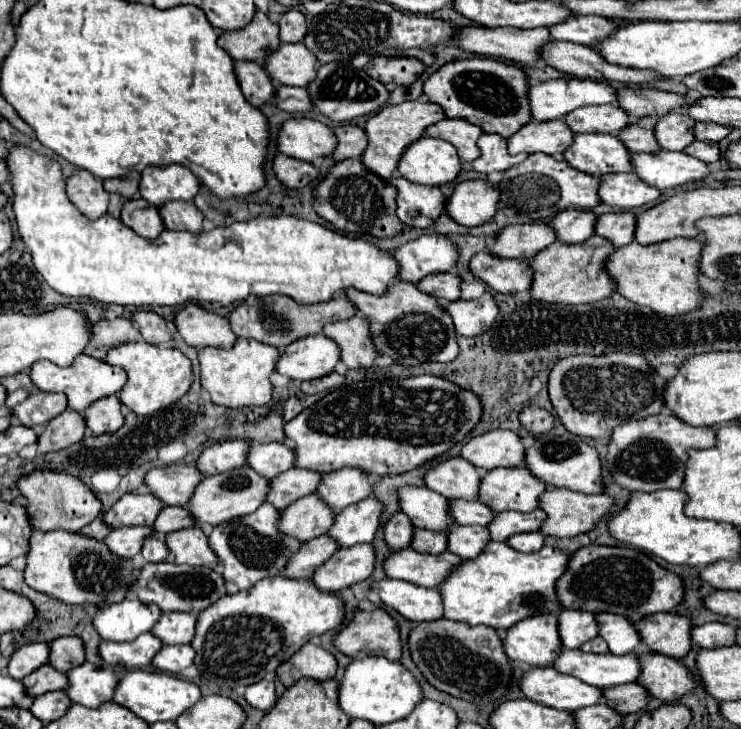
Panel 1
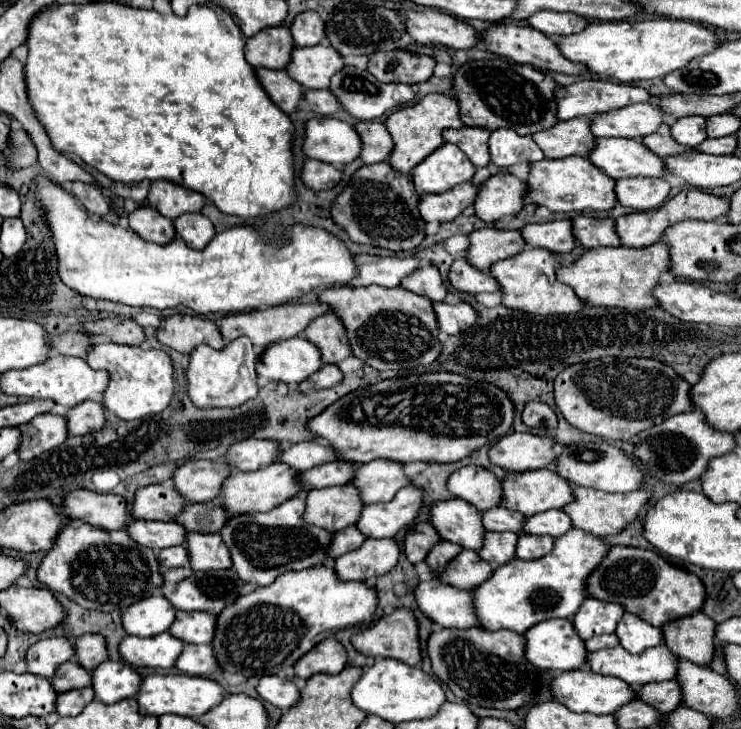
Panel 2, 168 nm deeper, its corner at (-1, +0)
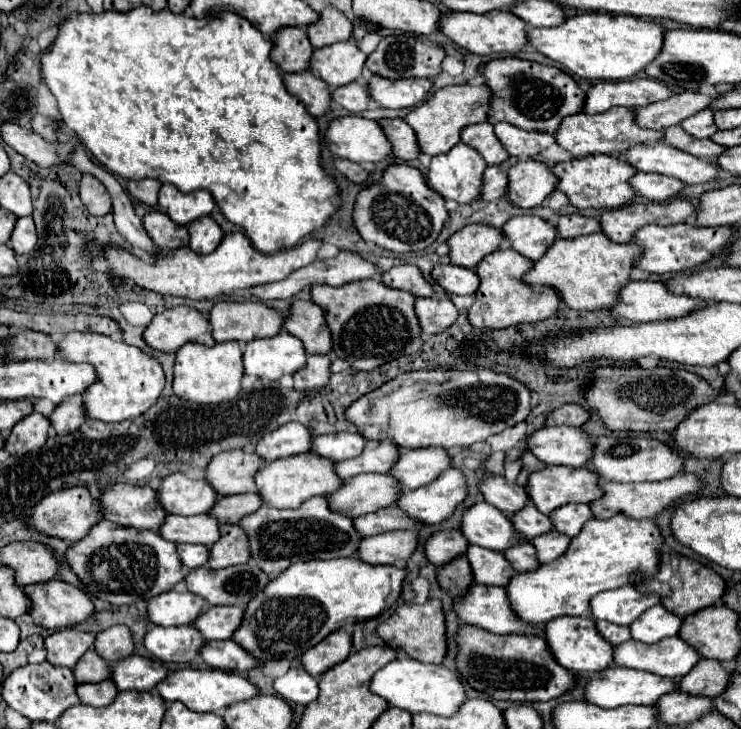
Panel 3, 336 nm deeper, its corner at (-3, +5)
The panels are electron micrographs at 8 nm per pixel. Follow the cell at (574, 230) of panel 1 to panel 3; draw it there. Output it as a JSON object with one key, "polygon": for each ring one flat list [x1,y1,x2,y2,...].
{"polygon":[[517,216,503,226,505,238,511,242,511,248,519,254,539,260,541,254,557,240,557,228,537,216]]}

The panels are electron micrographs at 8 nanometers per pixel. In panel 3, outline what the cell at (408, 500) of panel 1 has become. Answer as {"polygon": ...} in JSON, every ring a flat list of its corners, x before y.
{"polygon":[[477,502,463,512,461,534,469,544,489,550,507,550,519,540,525,540,515,532,509,516,487,502]]}

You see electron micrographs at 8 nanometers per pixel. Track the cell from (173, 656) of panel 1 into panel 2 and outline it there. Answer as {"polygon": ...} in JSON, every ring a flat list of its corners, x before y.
{"polygon":[[185,645,175,667,189,675,211,675,221,669,211,645]]}

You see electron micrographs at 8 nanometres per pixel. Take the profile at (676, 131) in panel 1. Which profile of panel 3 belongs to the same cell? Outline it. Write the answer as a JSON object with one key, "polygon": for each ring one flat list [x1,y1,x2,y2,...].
{"polygon":[[707,108,689,116,685,122,681,122,681,128,693,138,711,138,717,132,717,126,713,122,713,110]]}

